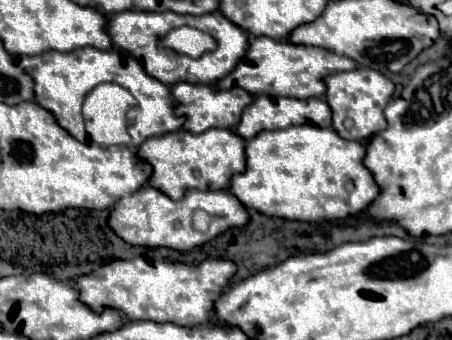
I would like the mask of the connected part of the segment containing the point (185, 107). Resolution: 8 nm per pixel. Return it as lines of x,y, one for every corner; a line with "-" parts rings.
176,83
170,87
170,93
174,97
172,111
176,117
184,117
182,129
190,133
204,133
206,129
218,127
218,129
232,129
244,111
244,107
252,101
252,95
246,93
240,87
234,87
230,91
216,91
210,85
190,85
190,83

